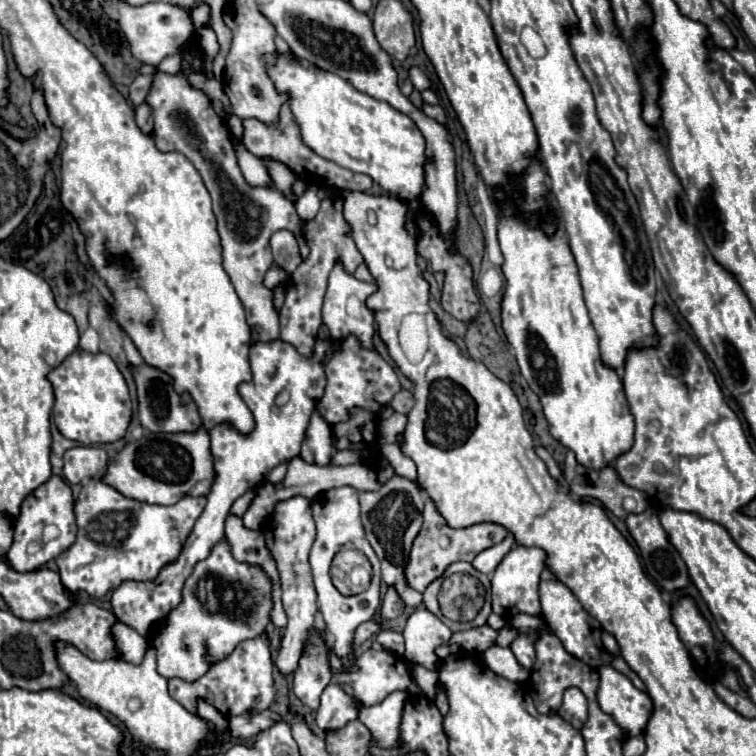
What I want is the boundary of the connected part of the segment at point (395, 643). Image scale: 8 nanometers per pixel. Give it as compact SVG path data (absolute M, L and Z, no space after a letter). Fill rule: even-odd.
M380 630L378 636L376 636L376 640L378 640L388 652L392 652L394 656L402 656L402 654L404 654L404 638L402 638L402 634Z

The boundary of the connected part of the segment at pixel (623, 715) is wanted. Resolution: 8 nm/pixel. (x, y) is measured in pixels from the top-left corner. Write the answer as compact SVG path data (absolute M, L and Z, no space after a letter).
M604 664L598 668L600 688L598 704L604 712L614 716L622 730L630 736L644 732L646 722L652 714L652 700L648 694L640 692L622 672Z

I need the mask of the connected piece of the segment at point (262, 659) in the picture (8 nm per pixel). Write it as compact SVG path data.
M260 634L252 640L240 642L232 654L228 654L224 660L214 662L204 676L200 676L194 682L186 682L182 678L170 680L170 696L178 700L184 708L188 708L192 714L196 714L198 700L206 700L212 704L224 718L242 716L246 712L264 712L268 710L276 700L276 688L274 688L274 662L270 654L270 640L266 634Z

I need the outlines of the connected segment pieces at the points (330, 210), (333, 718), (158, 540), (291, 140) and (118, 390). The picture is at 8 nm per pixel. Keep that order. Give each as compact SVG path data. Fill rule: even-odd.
M322 200L316 218L306 222L302 232L310 248L310 254L296 268L296 272L290 274L290 280L286 282L286 300L280 308L280 340L292 344L302 356L312 356L314 344L318 340L318 330L322 326L320 310L322 310L322 298L326 292L326 282L332 266L340 262L348 274L354 274L358 264L362 264L364 260L342 216L342 200Z
M330 684L324 694L320 708L316 710L316 724L324 732L344 728L348 722L358 718L356 700L338 684Z
M102 478L88 480L86 486L82 484L82 492L74 504L78 538L56 558L62 584L70 592L84 590L98 598L124 580L154 580L160 568L180 554L204 506L206 498L190 496L172 506L148 504L122 496Z
M284 104L284 108L280 110L280 116L278 116L278 122L274 122L274 124L264 124L260 120L242 120L242 126L244 126L242 142L254 156L272 158L272 160L286 164L298 178L306 180L308 184L314 184L314 186L320 186L320 188L326 188L326 190L360 190L360 192L366 192L372 186L370 176L342 168L342 166L334 164L330 160L320 158L316 152L306 148L302 144L298 126L296 126L296 122L290 114L288 104Z
M78 348L58 368L54 368L48 378L56 396L52 416L66 438L86 446L124 438L132 420L132 400L122 372L108 354L90 354Z

